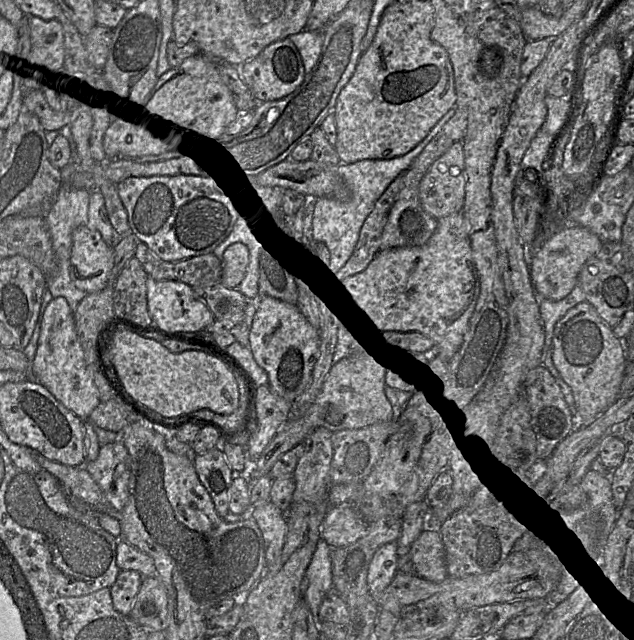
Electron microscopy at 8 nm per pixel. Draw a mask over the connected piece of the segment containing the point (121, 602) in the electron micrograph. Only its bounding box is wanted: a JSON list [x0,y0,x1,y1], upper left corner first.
[110,570,142,615]

